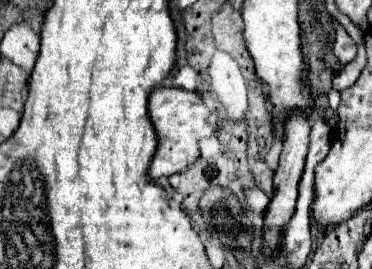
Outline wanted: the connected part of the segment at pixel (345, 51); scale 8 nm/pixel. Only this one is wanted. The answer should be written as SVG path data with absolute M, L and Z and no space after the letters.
M334 46L334 54L338 54L338 60L348 64L356 58L356 46Z

